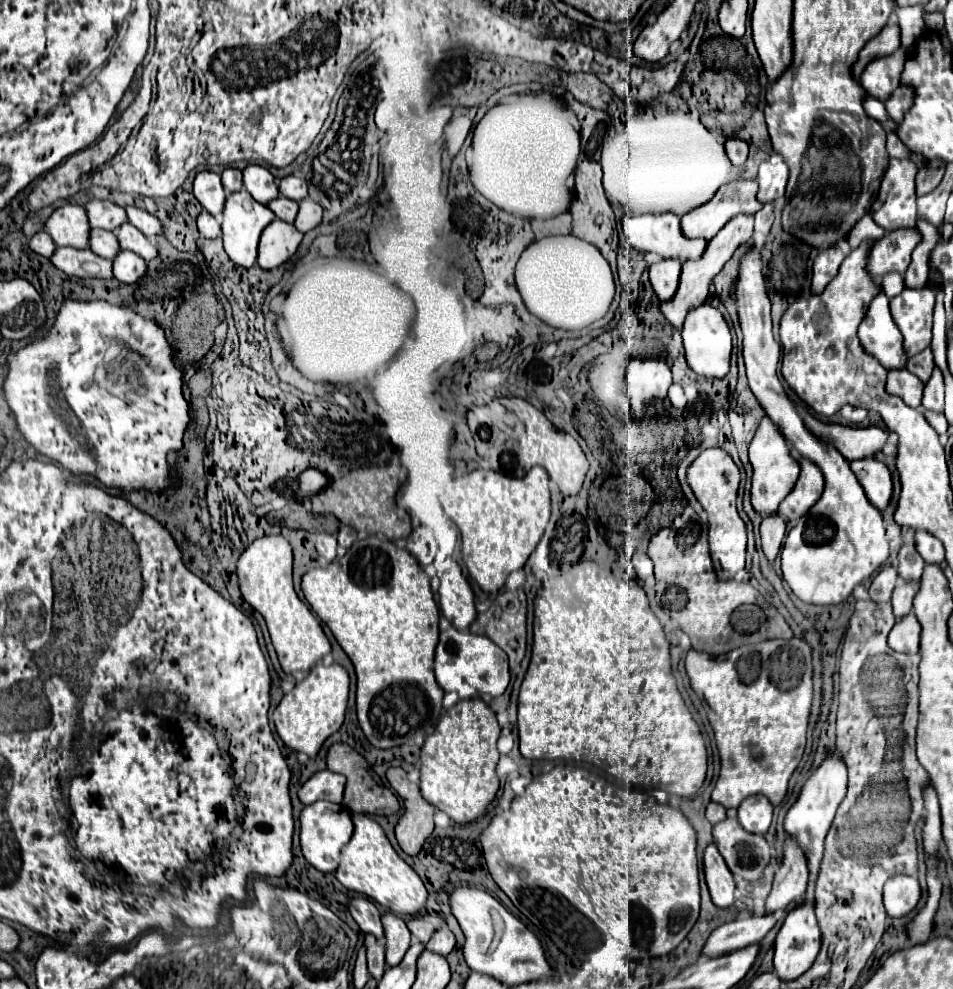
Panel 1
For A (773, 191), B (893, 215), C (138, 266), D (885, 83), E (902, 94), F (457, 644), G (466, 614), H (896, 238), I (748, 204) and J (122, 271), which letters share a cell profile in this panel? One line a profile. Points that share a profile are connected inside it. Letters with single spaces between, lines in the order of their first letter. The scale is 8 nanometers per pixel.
A
B
C J
D
E
F
G
H
I

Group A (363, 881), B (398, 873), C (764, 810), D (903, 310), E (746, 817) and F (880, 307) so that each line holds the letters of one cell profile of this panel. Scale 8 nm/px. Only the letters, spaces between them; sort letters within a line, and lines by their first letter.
A B
C E
D
F

